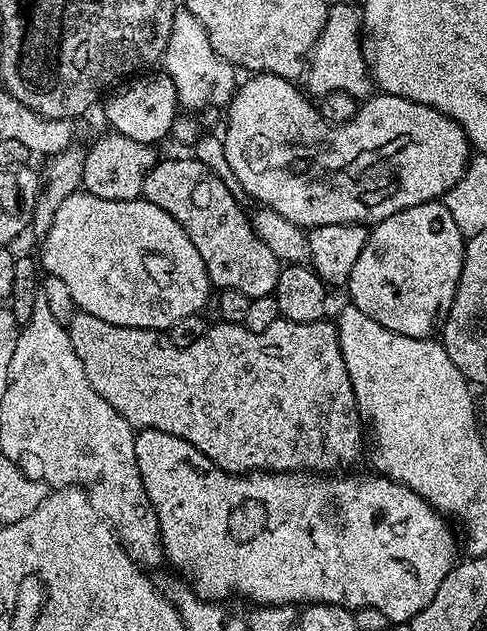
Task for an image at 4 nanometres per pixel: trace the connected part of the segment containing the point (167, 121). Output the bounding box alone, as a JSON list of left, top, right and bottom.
[105,71,179,146]

